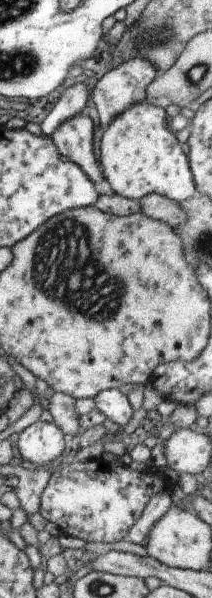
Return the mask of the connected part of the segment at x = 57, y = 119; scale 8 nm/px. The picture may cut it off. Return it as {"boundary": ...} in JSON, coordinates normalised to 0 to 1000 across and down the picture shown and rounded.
{"boundary":[[[401,130],[387,137],[321,144],[283,156],[278,166],[264,167],[236,189],[212,194],[189,207],[189,216],[212,227],[259,219],[283,204],[302,204],[330,194],[396,187],[410,159],[425,157],[425,151],[401,140],[425,135],[434,135],[429,130]]]}

